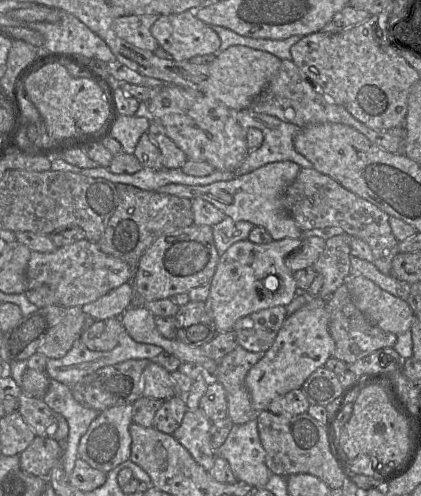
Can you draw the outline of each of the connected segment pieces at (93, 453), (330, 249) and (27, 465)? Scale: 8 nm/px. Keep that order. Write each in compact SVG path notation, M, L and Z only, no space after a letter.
M131 404L114 406L99 412L80 440L78 457L91 467L106 473L130 459L131 435L129 426L132 422Z
M342 233L325 240L325 248L313 264L317 274L324 278L320 297L328 300L346 282L351 274L350 239Z
M35 436L31 444L19 454L20 469L47 479L51 469L61 461L62 455L62 443L51 438Z

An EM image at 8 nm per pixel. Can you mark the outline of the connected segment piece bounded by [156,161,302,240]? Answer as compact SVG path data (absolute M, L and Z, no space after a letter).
M291 161L273 162L231 180L217 181L207 185L167 184L156 192L188 199L202 198L235 221L247 221L265 228L273 240L301 238L302 231L283 209L282 196L295 180L301 167Z

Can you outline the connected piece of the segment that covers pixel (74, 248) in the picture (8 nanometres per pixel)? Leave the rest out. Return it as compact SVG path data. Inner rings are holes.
M86 238L58 247L54 252L32 251L26 270L27 290L48 285L55 291L58 305L63 307L82 307L94 302L120 285L131 282L133 277L134 267L102 252L97 243Z

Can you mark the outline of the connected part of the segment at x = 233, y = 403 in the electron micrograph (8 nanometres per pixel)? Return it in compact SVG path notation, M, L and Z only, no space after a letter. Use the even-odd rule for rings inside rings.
M237 346L217 362L212 380L218 381L225 389L228 417L234 424L244 424L256 419L257 413L251 404L250 394L245 384L249 370L265 352L247 351Z

